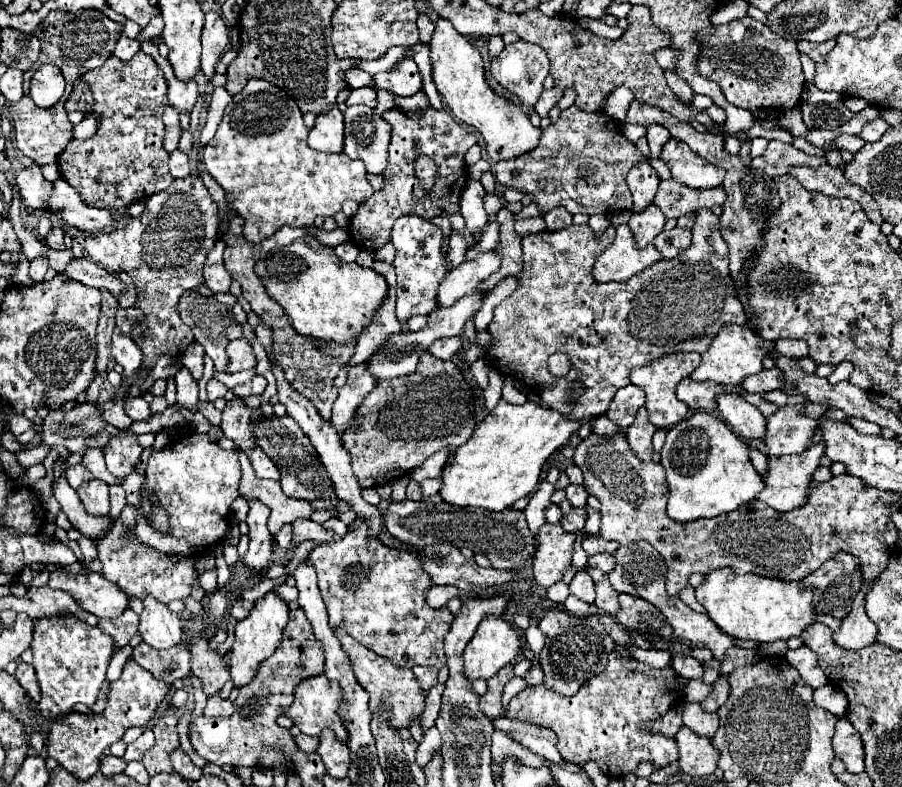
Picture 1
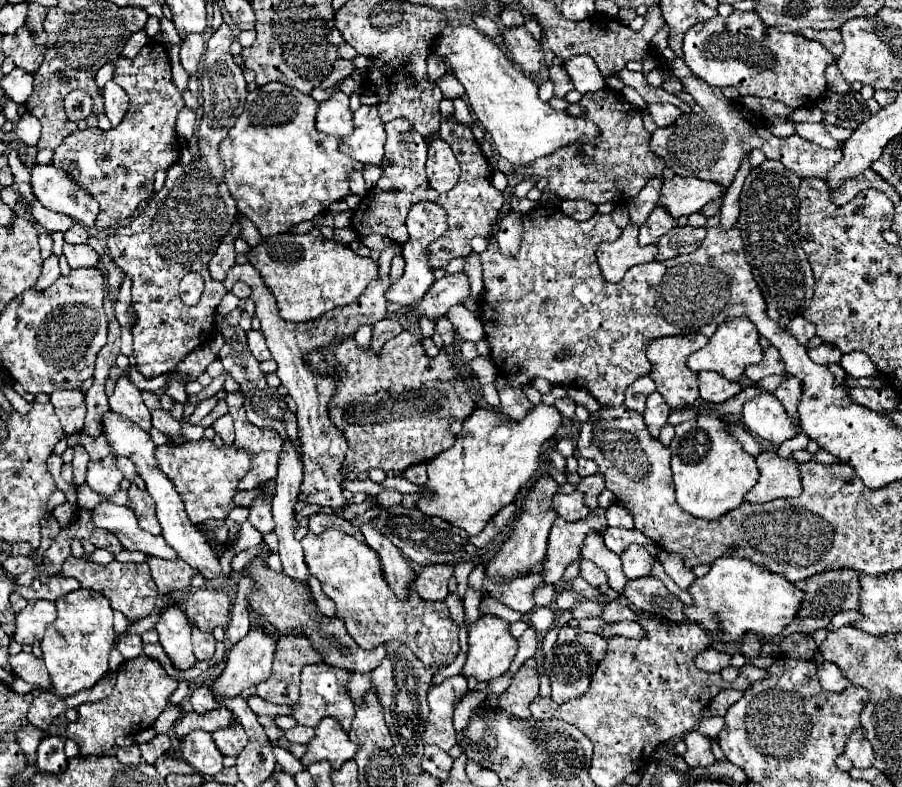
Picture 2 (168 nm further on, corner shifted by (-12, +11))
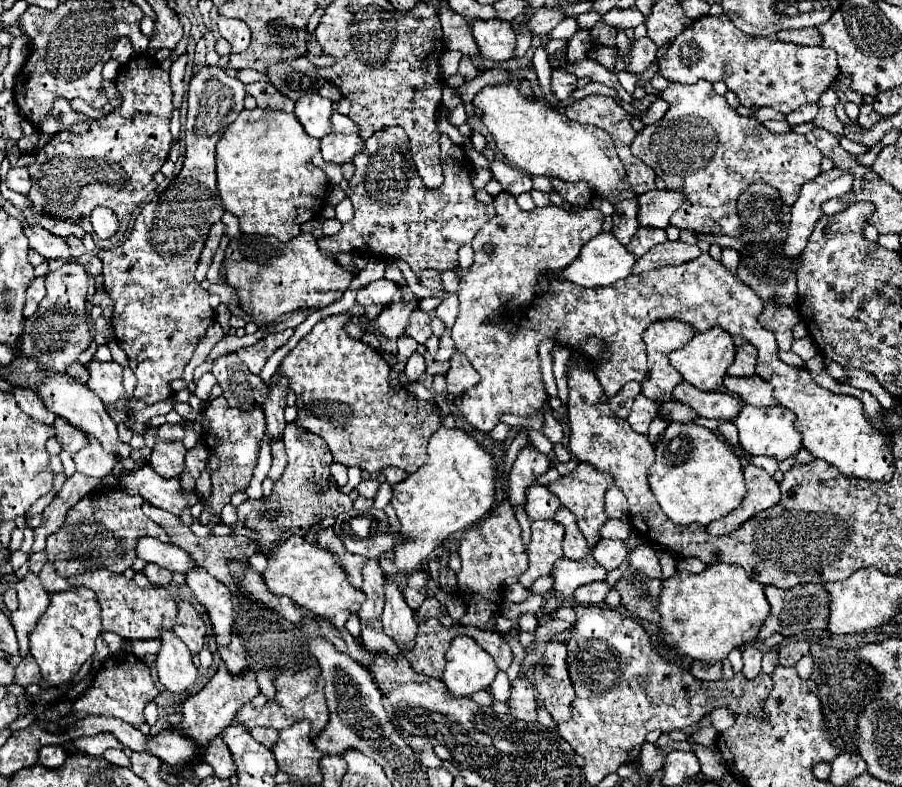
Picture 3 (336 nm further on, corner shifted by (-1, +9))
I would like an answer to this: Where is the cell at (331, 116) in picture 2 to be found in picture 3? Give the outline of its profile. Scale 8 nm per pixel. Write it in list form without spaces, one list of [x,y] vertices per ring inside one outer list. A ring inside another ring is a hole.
[[[309,93],[295,103],[295,115],[309,137],[321,139],[331,129],[331,99]]]

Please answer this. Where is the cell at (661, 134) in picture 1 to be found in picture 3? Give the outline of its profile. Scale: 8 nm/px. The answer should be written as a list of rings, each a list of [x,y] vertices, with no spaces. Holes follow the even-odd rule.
[[[659,97],[653,105],[651,105],[651,109],[647,111],[647,115],[643,117],[643,123],[645,125],[651,125],[651,123],[655,123],[655,121],[659,121],[663,115],[667,113],[667,103]]]

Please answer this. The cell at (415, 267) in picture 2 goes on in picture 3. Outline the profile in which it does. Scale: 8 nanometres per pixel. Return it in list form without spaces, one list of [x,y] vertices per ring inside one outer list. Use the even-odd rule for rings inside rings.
[[[379,279],[379,281],[371,281],[369,285],[361,287],[359,293],[357,293],[357,303],[367,307],[367,305],[373,305],[373,303],[383,303],[383,305],[389,305],[393,301],[393,295],[399,287],[393,283],[393,281],[387,281],[387,279]]]

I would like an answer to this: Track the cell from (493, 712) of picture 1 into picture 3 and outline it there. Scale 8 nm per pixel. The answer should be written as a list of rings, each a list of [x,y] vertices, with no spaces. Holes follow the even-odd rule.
[[[527,677],[517,679],[515,687],[511,689],[511,715],[519,721],[535,723],[537,721],[537,693]]]

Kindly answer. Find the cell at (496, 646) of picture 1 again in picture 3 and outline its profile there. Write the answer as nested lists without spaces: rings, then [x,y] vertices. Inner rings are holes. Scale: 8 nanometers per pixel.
[[[459,635],[451,641],[445,659],[447,665],[441,681],[453,697],[471,697],[475,691],[491,685],[497,675],[493,657],[465,635]]]

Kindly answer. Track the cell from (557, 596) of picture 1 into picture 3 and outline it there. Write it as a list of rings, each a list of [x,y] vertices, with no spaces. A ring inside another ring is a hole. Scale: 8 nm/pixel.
[[[597,581],[597,583],[589,583],[583,585],[575,591],[575,601],[579,601],[581,605],[597,605],[603,607],[605,605],[605,597],[611,591],[611,585],[607,581]]]

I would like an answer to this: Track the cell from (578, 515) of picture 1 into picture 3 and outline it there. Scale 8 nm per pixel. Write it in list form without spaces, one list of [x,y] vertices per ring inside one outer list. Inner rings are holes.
[[[533,483],[533,487],[525,491],[525,511],[531,519],[553,519],[559,507],[559,499],[539,483]]]

